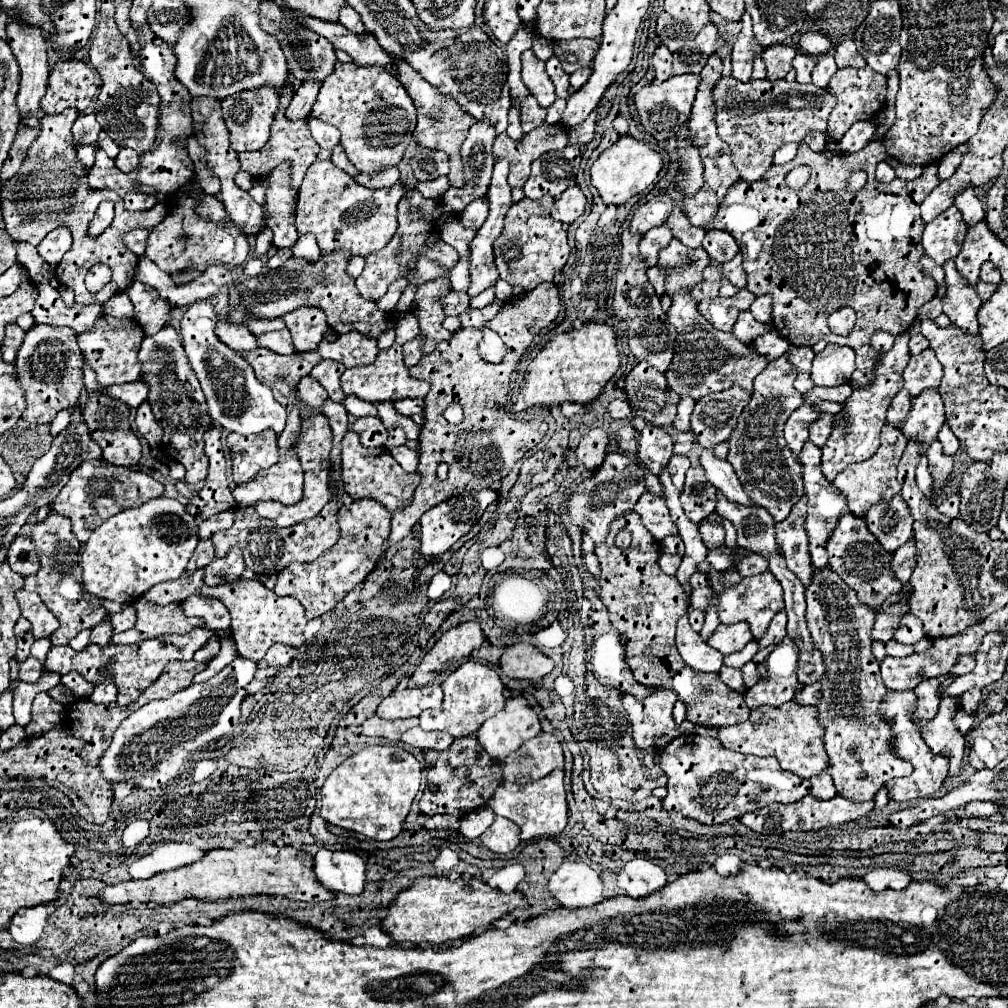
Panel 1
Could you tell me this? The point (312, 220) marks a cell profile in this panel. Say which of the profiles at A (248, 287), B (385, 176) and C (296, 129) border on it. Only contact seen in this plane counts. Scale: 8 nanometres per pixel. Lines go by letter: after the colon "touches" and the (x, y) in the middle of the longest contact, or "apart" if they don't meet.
A: touches (339, 248)
B: touches (376, 188)
C: touches (305, 173)

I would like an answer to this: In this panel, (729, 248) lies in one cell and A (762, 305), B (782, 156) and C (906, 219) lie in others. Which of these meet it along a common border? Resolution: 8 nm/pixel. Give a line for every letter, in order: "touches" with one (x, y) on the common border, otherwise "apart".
A: apart
B: apart
C: touches (729, 234)

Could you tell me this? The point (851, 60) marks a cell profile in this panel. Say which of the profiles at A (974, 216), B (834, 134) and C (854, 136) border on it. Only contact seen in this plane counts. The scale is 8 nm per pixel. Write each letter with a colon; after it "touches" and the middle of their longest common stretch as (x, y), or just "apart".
A: apart
B: touches (852, 67)
C: apart

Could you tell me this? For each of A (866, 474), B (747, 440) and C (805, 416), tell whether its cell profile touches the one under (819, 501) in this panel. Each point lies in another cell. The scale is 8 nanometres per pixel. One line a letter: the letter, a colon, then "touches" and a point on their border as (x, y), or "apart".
A: touches (842, 493)
B: touches (802, 473)
C: touches (803, 447)

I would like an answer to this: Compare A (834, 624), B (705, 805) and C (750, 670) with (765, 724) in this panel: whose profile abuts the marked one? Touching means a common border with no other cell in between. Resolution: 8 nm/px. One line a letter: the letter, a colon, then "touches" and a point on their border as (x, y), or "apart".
A: touches (821, 726)
B: touches (764, 757)
C: apart

